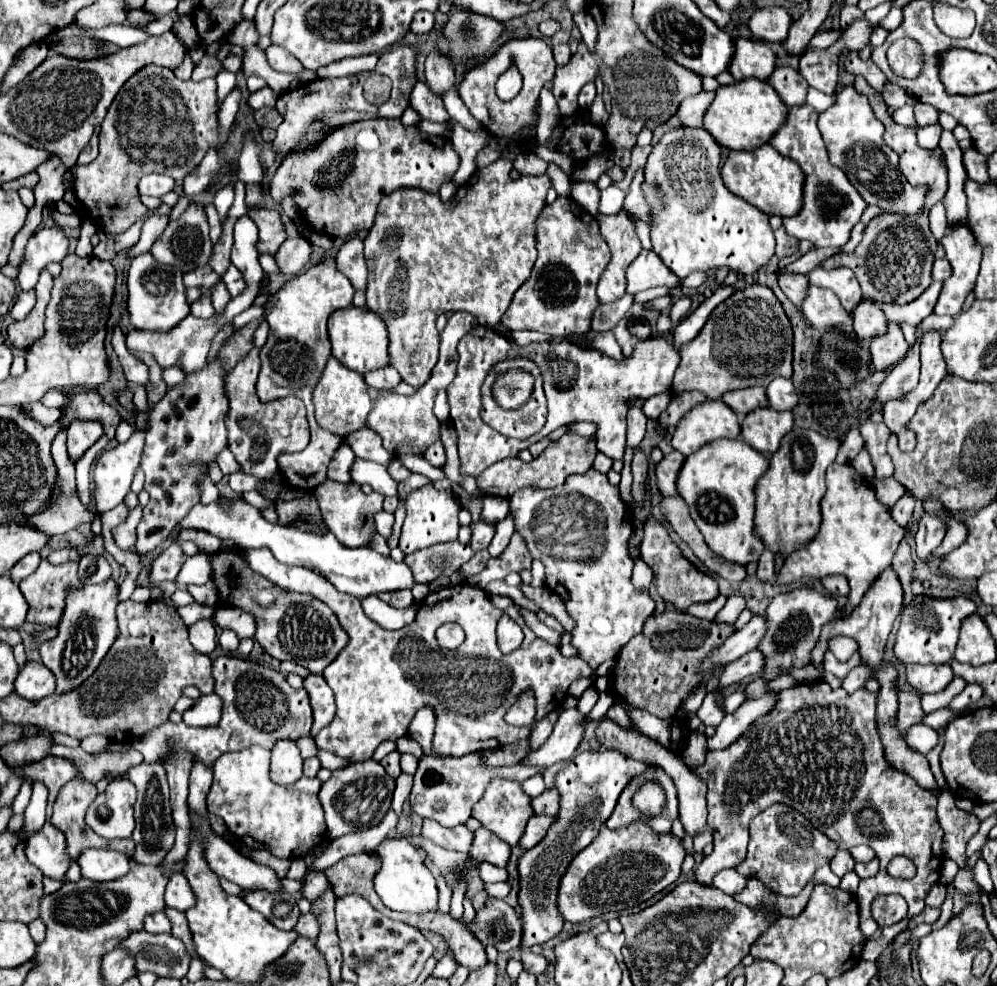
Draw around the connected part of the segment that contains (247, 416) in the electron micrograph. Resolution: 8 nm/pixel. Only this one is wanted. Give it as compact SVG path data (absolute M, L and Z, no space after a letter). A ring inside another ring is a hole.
M258 348L236 364L236 368L226 378L226 398L228 398L228 416L226 416L226 430L228 430L228 448L236 456L244 474L256 478L272 478L278 472L278 456L284 452L300 452L308 446L310 432L306 420L306 408L302 400L296 396L286 396L262 404L256 396L254 384L256 374L260 370Z

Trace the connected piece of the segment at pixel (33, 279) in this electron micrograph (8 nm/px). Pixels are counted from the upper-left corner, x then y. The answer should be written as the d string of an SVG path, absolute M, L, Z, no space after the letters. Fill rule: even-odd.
M60 226L38 230L26 244L24 260L18 266L18 284L22 290L36 286L40 272L50 262L60 262L68 252L68 238Z

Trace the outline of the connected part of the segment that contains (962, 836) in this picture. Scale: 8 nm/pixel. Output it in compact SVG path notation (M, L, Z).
M942 790L938 798L938 820L944 830L944 854L956 860L960 868L966 866L966 844L978 832L980 820L974 814L956 808L954 796L948 790Z

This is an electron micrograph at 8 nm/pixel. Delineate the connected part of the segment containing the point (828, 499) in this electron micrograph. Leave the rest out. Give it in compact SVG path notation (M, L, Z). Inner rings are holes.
M830 464L826 470L826 494L820 502L822 506L822 524L818 530L818 536L814 536L814 540L810 544L806 544L806 548L802 548L802 552L794 552L794 556L790 556L790 560L786 560L786 580L794 582L802 576L812 576L812 578L822 578L828 574L842 574L848 578L850 582L850 594L846 604L842 606L842 610L846 612L846 616L850 616L850 612L860 604L864 592L870 588L870 584L878 578L878 574L890 566L892 556L898 548L898 542L904 538L904 528L900 528L892 516L888 514L888 508L882 506L876 496L874 490L870 488L870 482L864 480L852 466L848 464Z

